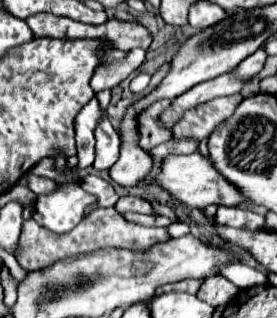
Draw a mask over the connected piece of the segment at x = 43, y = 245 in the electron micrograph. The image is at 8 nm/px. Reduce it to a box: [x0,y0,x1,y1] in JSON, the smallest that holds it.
[17,208,171,270]

